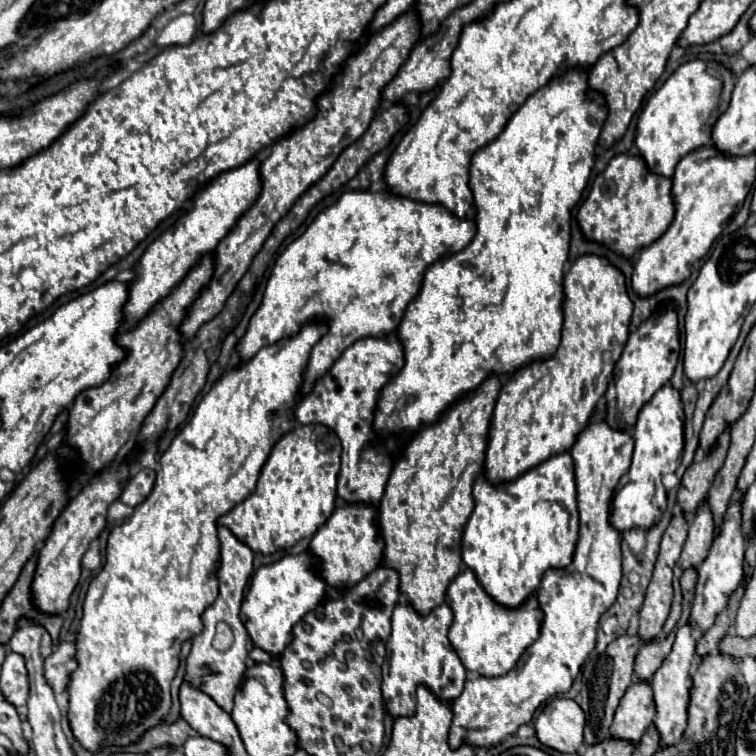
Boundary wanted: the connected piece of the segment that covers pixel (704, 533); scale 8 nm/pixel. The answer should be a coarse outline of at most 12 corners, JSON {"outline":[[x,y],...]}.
{"outline":[[707,500],[695,512],[679,562],[683,570],[705,560],[715,536]]}

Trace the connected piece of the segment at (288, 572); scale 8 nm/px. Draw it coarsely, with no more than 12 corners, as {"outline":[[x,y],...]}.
{"outline":[[305,550],[261,566],[241,604],[255,648],[279,656],[327,584]]}

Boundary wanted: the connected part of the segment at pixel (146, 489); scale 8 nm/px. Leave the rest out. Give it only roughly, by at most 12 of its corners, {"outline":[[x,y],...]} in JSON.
{"outline":[[141,470],[127,482],[119,500],[135,508],[149,496],[155,472]]}

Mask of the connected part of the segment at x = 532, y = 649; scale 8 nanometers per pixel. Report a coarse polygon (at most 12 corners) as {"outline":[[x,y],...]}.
{"outline":[[591,418],[575,462],[579,542],[537,590],[541,634],[451,704],[451,750],[493,748],[595,648],[619,590],[609,524],[633,438]]}

